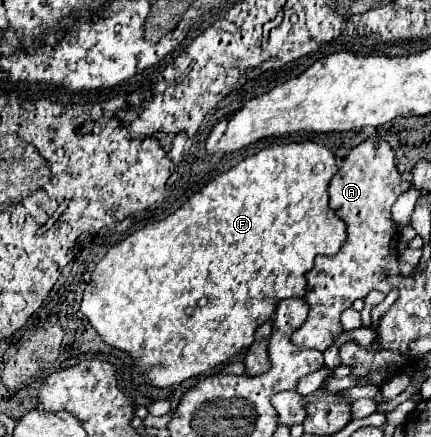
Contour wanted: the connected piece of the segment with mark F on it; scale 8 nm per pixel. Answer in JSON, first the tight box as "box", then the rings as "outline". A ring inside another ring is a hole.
{"box":[80,142,346,388],"outline":[[[292,142],[292,144],[276,144],[270,148],[264,148],[256,156],[242,160],[238,166],[234,166],[228,172],[214,178],[210,184],[206,184],[200,192],[196,192],[182,208],[178,208],[168,218],[136,230],[126,240],[122,240],[120,244],[112,246],[106,252],[106,256],[96,264],[96,268],[90,276],[90,282],[86,284],[80,312],[88,318],[92,328],[100,334],[100,338],[106,344],[130,354],[130,358],[134,360],[134,372],[132,372],[134,384],[142,382],[142,374],[136,374],[136,370],[142,366],[148,372],[146,384],[150,384],[154,388],[166,388],[172,384],[180,384],[192,376],[214,370],[216,366],[228,362],[232,356],[246,352],[250,348],[250,344],[254,342],[256,328],[272,318],[280,300],[304,296],[306,272],[310,272],[314,268],[314,258],[318,254],[322,254],[322,256],[336,254],[338,248],[342,246],[342,240],[346,240],[344,222],[336,216],[336,212],[332,208],[328,208],[328,184],[330,184],[332,176],[336,174],[336,170],[338,168],[334,162],[334,154],[328,148],[314,144],[314,142]]]}

